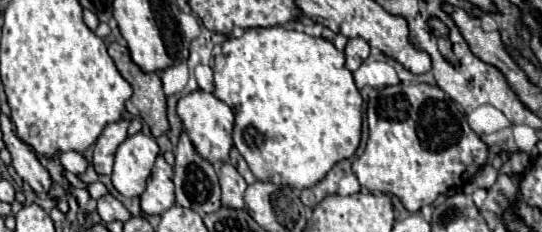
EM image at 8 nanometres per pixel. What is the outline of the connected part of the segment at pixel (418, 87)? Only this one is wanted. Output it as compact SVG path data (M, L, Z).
M397 84L371 90L367 102L369 140L363 156L353 162L359 184L401 198L409 212L433 204L447 188L467 184L487 162L487 144L469 128L457 104L429 84Z

